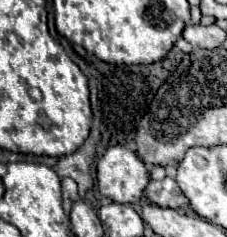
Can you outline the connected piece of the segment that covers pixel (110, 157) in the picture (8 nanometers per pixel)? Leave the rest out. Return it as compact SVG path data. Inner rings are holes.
M122 145L110 147L96 165L98 191L114 203L138 203L148 185L146 165Z

